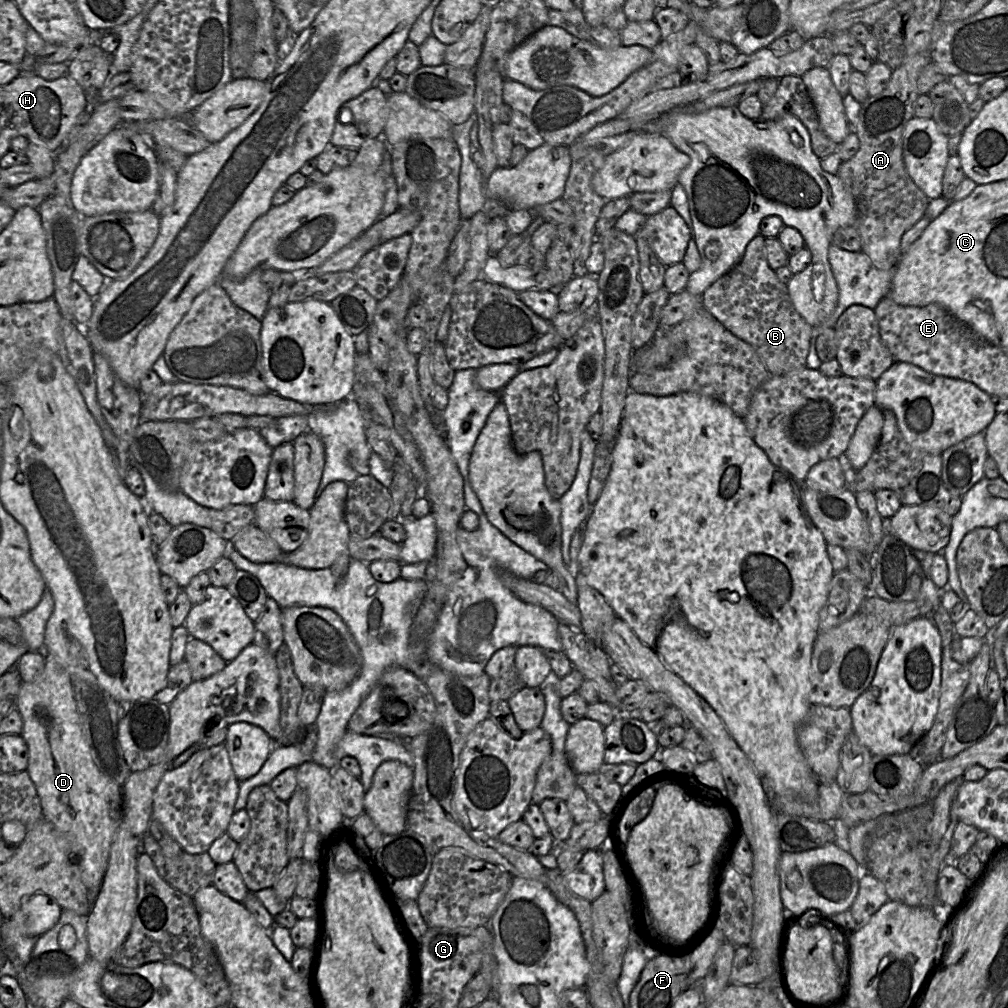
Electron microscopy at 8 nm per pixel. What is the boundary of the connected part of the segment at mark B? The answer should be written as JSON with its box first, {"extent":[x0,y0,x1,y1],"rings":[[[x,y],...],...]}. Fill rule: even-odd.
{"extent":[702,236,812,375],"rings":[[[755,236],[747,245],[741,261],[713,282],[702,294],[703,306],[734,335],[749,343],[758,353],[771,375],[781,375],[807,367],[812,326],[795,309],[788,286],[782,283],[767,262],[765,237]]]}

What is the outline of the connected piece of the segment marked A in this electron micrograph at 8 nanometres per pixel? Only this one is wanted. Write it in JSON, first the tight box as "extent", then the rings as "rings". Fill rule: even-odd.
{"extent":[837,50,932,270],"rings":[[[931,50],[912,57],[893,71],[887,87],[878,95],[862,103],[855,132],[860,141],[859,151],[850,160],[843,162],[837,176],[851,193],[857,210],[855,228],[861,235],[862,251],[880,270],[895,268],[901,258],[901,239],[925,215],[930,199],[915,184],[908,174],[903,159],[903,133],[906,124],[915,116],[915,105],[920,93],[917,80],[925,66],[932,62]]]}

